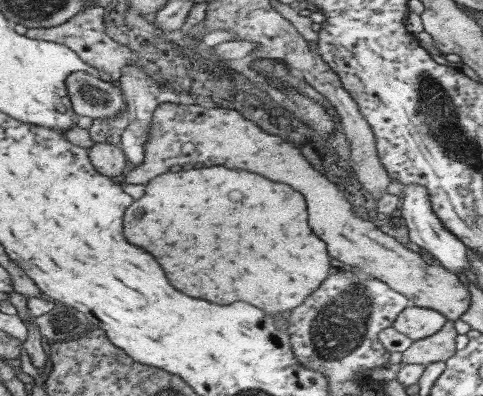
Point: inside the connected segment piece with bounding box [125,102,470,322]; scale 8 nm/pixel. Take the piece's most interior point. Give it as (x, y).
(181, 134)

